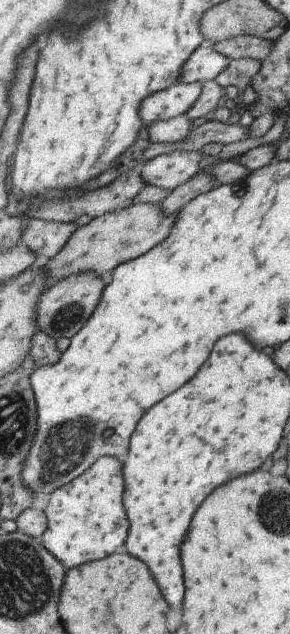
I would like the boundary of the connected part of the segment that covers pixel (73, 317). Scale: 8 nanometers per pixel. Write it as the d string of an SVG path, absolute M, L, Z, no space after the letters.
M79 274L79 276L71 275L65 280L49 285L41 294L39 306L37 306L37 326L40 332L45 332L47 336L55 340L75 336L87 324L83 320L89 320L95 308L99 306L99 300L105 292L107 282L109 282L109 277L97 278L97 274Z

